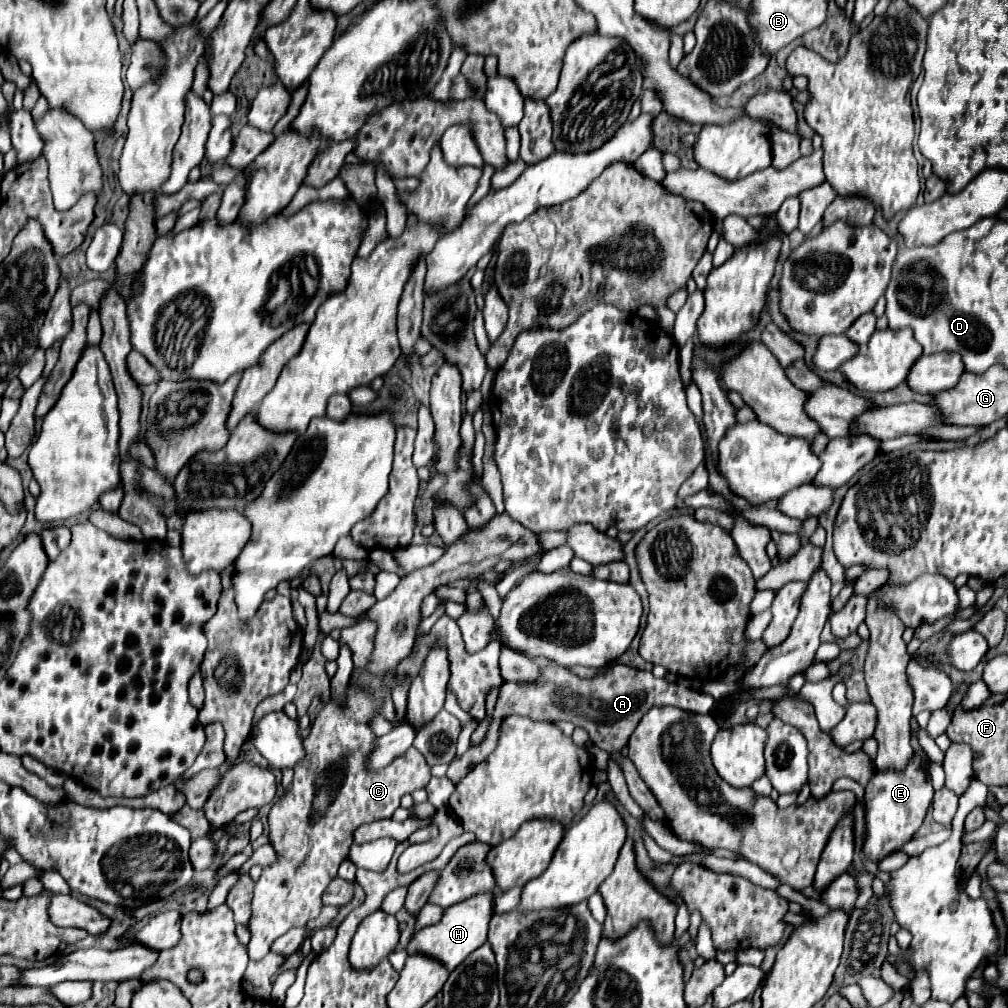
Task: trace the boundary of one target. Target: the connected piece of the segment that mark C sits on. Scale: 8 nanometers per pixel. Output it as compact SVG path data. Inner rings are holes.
M349 682L345 704L341 706L331 698L315 716L311 732L303 740L305 756L293 768L293 784L269 812L269 840L277 852L277 862L263 868L255 884L249 960L261 960L281 934L291 928L305 928L309 920L321 914L321 894L337 876L337 868L353 844L353 832L361 824L391 818L403 794L429 784L431 766L413 746L383 770L367 768L367 756L377 746L377 736L369 724L379 712L381 700L371 696L365 684Z

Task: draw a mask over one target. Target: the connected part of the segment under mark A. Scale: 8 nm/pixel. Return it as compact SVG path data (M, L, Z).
M615 664L605 674L599 674L595 678L579 678L567 668L561 666L545 666L541 668L541 676L533 682L505 682L499 690L499 698L495 704L495 712L491 716L491 724L487 728L485 738L481 744L471 746L463 756L457 756L447 770L447 778L451 782L459 782L471 768L475 768L479 762L483 762L493 750L495 740L499 734L499 720L509 714L527 716L531 720L543 720L543 722L559 722L567 720L575 726L581 726L595 746L605 750L607 754L621 752L627 746L627 740L631 732L635 730L635 724L643 718L643 714L653 706L671 704L677 708L687 708L689 712L711 712L715 704L709 702L709 696L695 692L683 684L671 684L667 680L655 678L651 672L637 670L631 666Z

